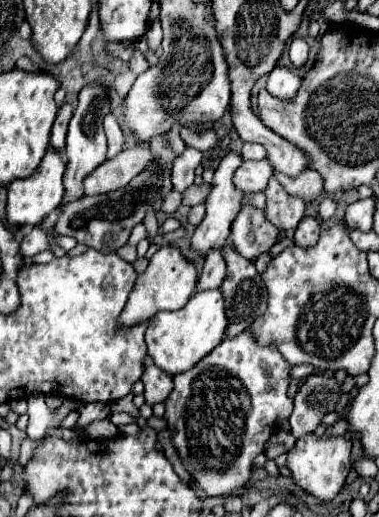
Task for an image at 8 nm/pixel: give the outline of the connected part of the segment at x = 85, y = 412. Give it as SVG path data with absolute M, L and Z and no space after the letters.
M101 402L85 403L83 404L83 408L79 410L79 414L81 414L81 418L79 418L79 422L75 426L85 428L87 424L91 424L95 420L107 418L111 414L110 404Z

